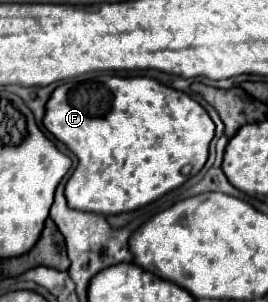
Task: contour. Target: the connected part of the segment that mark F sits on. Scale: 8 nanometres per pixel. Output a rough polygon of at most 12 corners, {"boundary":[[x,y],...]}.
{"boundary":[[88,73],[44,127],[76,211],[134,211],[204,167],[212,119],[150,77]]}

